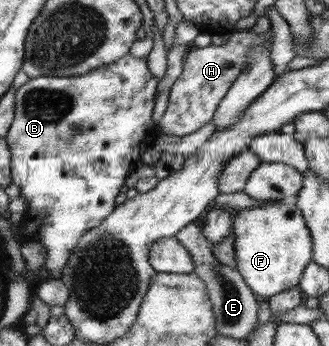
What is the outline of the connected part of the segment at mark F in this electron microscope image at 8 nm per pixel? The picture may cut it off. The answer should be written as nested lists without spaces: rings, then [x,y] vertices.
[[[293,200],[262,202],[235,211],[231,219],[235,270],[256,295],[269,298],[298,285],[306,264],[311,263],[312,240],[302,212]]]

